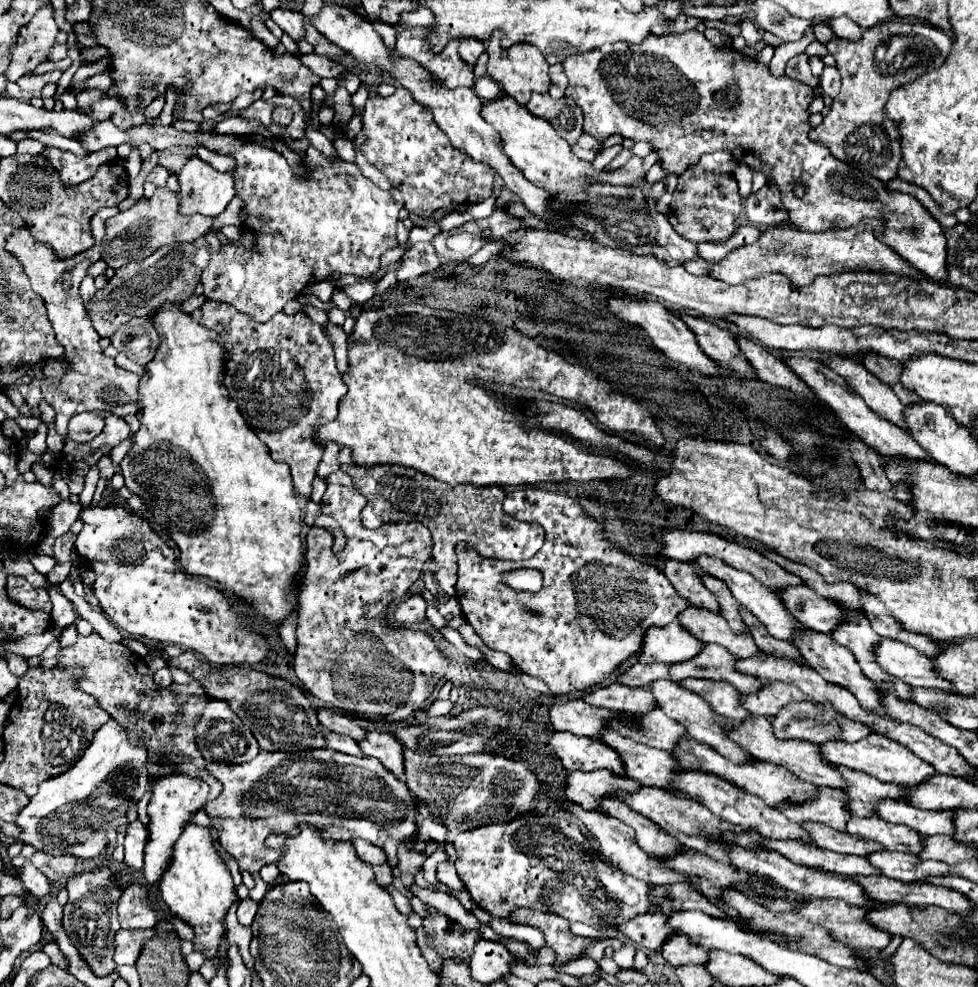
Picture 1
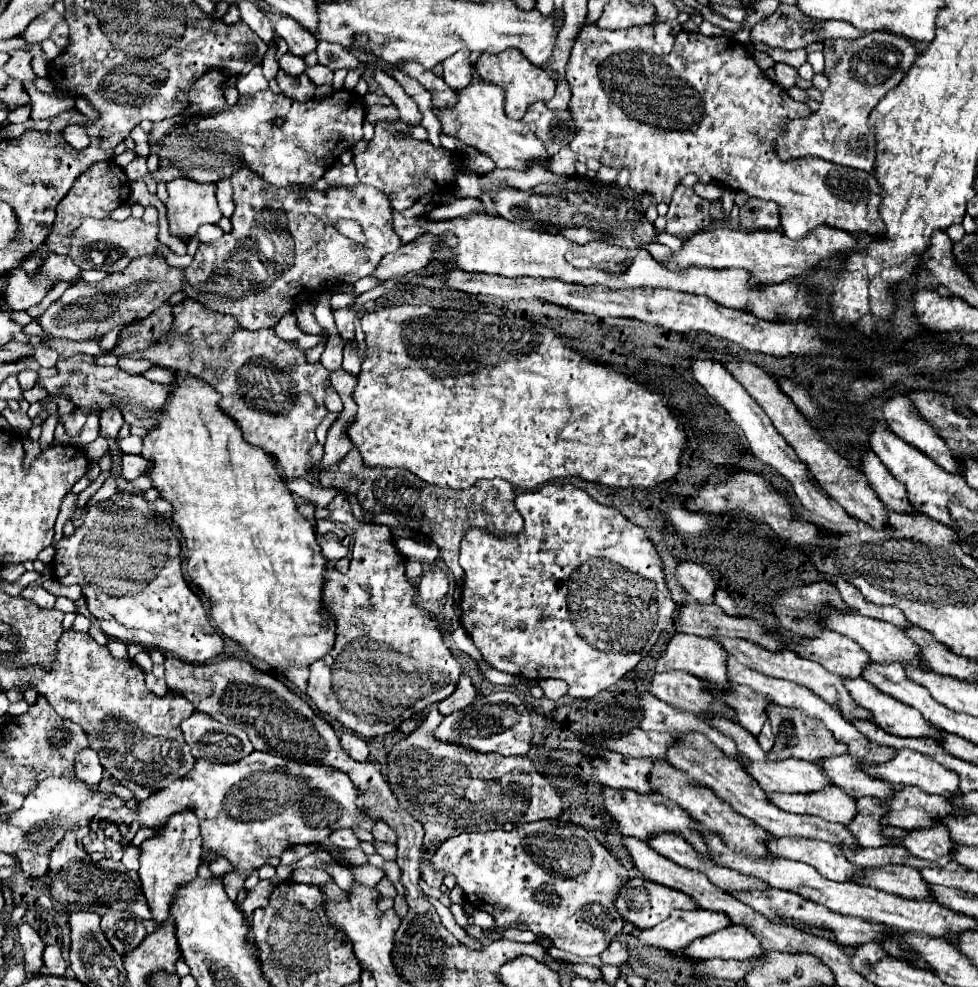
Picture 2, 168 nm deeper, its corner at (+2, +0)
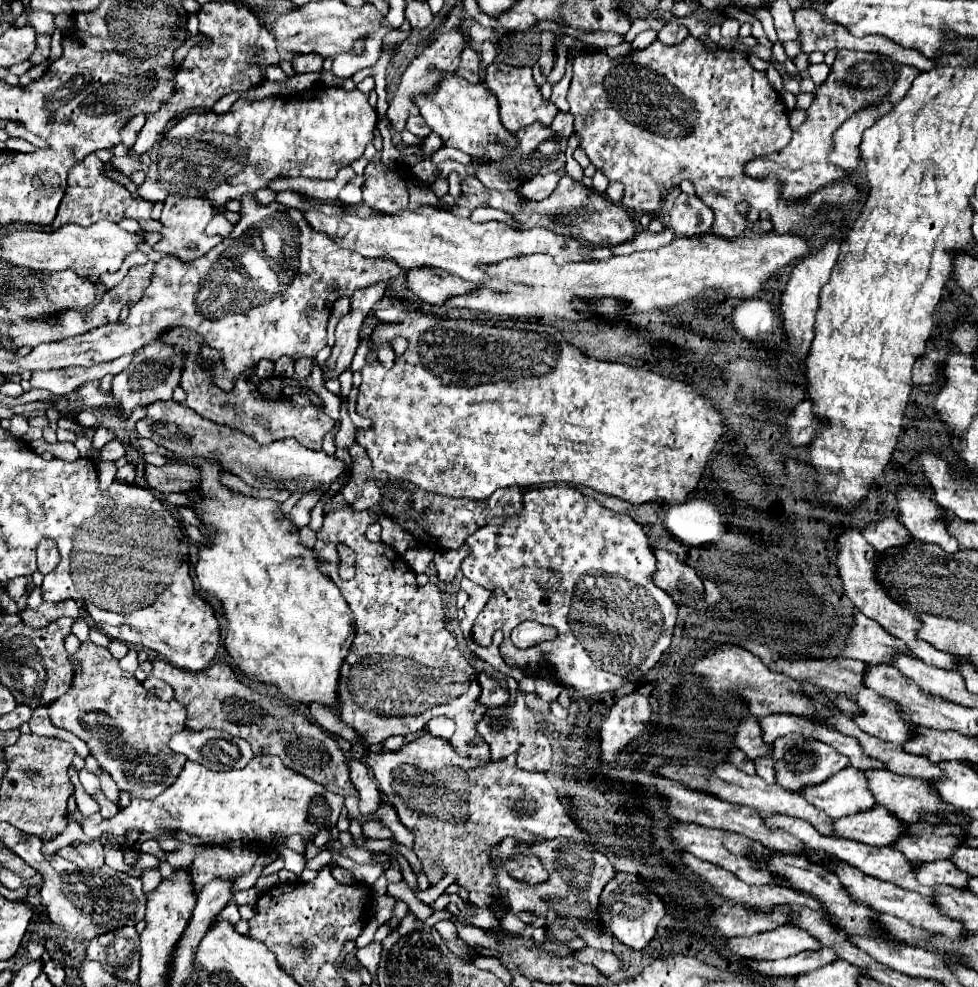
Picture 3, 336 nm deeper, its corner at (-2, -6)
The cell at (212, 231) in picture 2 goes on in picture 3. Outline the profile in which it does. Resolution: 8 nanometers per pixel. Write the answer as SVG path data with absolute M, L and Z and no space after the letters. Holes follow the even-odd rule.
M217 214L206 226L208 235L220 235L226 238L231 234L233 226L227 221L223 214Z

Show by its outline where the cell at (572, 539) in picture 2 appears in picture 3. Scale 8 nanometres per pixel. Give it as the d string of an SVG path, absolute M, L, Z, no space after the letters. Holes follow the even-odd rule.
M551 486L551 488L539 488L539 490L527 490L523 492L523 512L515 514L515 518L509 518L503 526L491 524L491 526L483 526L479 528L473 536L467 538L467 544L471 546L471 554L463 560L461 570L463 576L469 578L471 582L487 588L489 592L497 592L501 590L501 596L491 596L489 602L485 604L485 608L481 610L481 614L477 616L475 624L473 624L473 640L481 646L489 646L491 644L491 636L501 630L503 632L503 642L501 642L501 656L509 666L519 666L525 668L527 674L533 676L557 676L565 682L567 688L577 690L581 696L593 696L593 694L601 694L601 692L615 692L617 688L637 682L641 680L663 656L663 652L669 648L671 638L673 638L673 630L675 630L675 616L677 616L677 606L675 602L669 598L669 594L661 588L657 588L651 580L651 574L655 572L655 556L651 552L649 546L649 538L643 532L643 528L629 516L629 514L617 514L609 508L605 508L601 502L581 494L577 488L573 486ZM523 620L535 620L541 624L553 624L559 630L559 636L553 642L541 642L535 644L531 648L517 648L511 642L511 630L515 626L519 626Z

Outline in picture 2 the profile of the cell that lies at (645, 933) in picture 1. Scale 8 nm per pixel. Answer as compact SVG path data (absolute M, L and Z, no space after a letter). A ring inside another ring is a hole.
M675 910L669 918L665 918L655 928L647 928L639 932L639 928L633 928L633 936L649 948L661 948L661 950L681 950L691 940L713 934L721 928L729 926L729 918L723 912L711 912L711 910Z

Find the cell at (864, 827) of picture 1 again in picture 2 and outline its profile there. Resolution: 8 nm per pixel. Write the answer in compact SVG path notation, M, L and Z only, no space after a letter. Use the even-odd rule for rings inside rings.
M883 826L883 836L891 842L899 842L903 848L907 848L913 856L931 860L939 866L951 862L949 852L957 846L943 826L935 828L919 828L919 830L905 830L897 826Z

